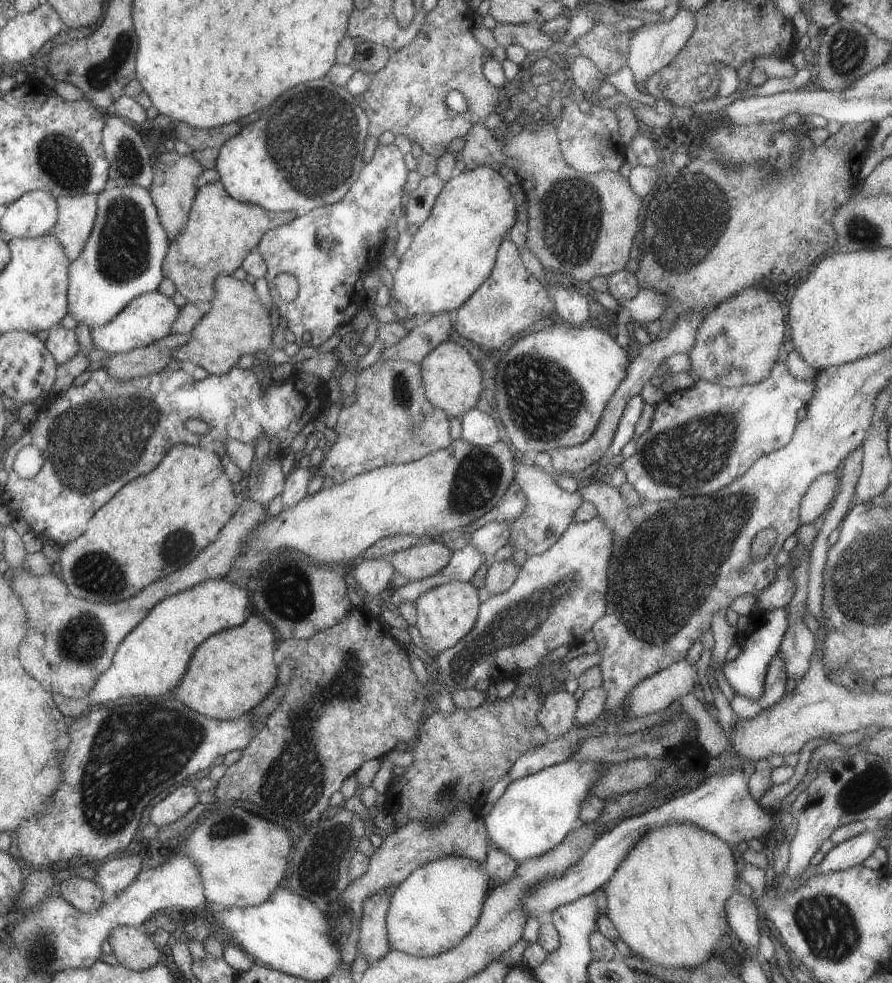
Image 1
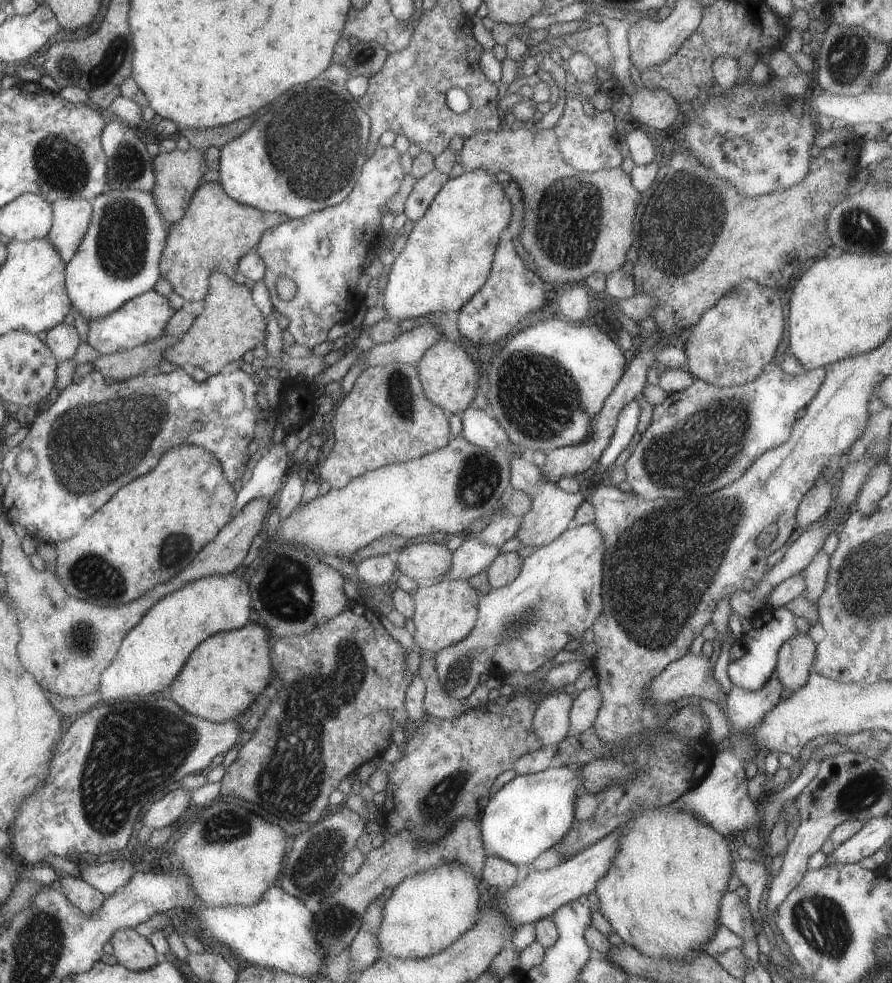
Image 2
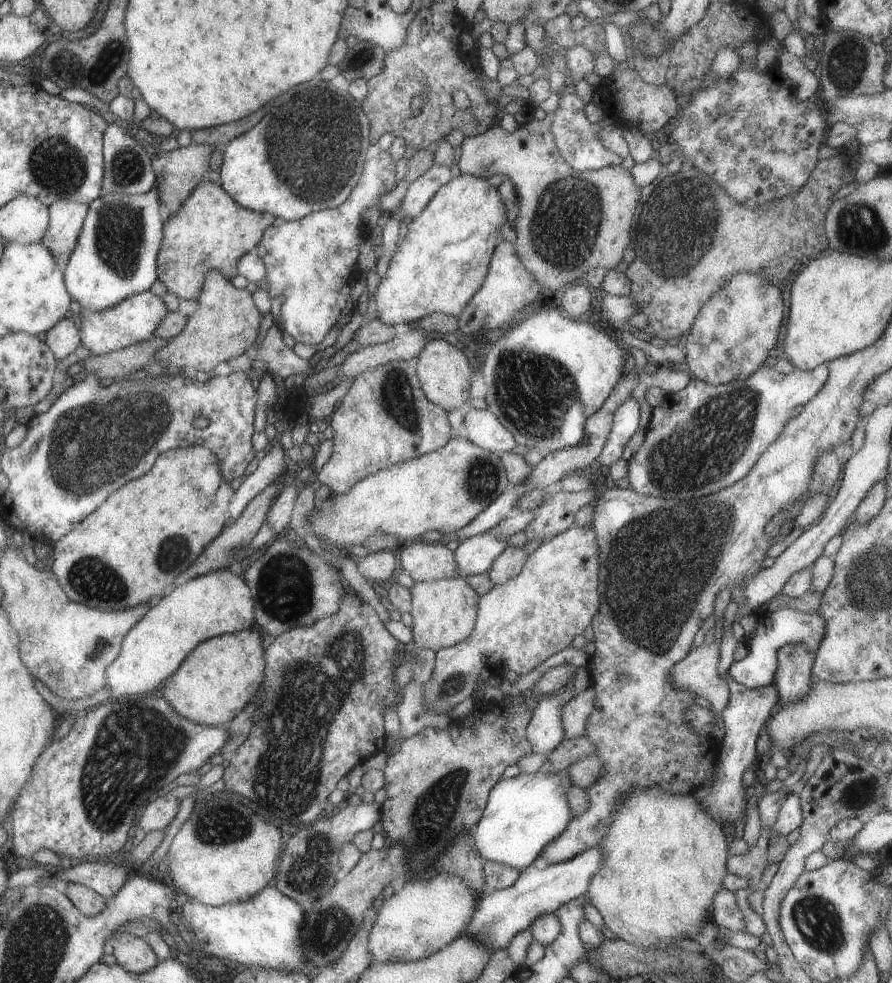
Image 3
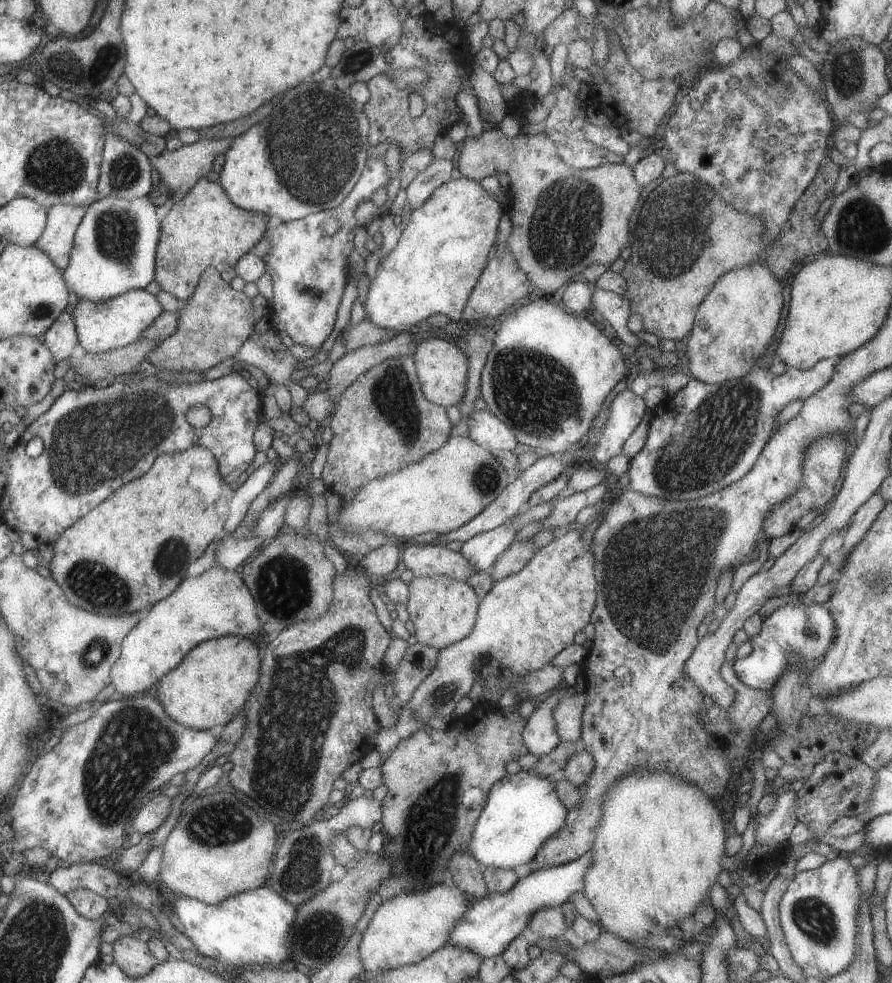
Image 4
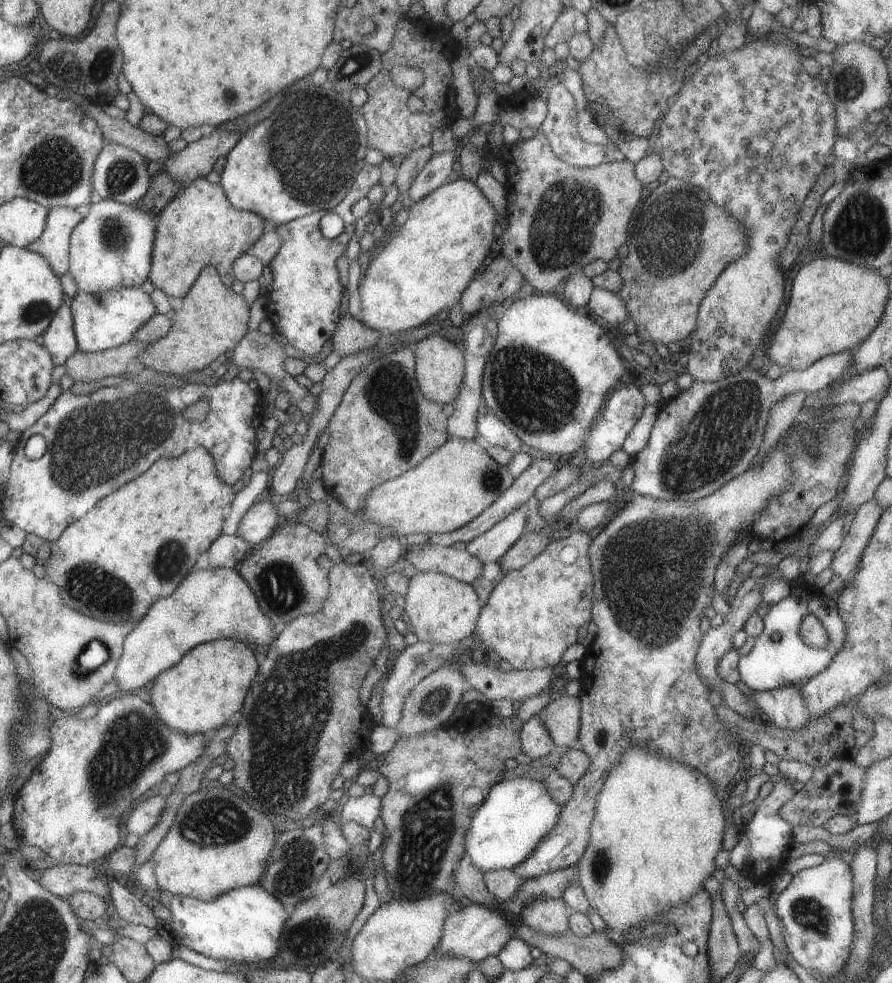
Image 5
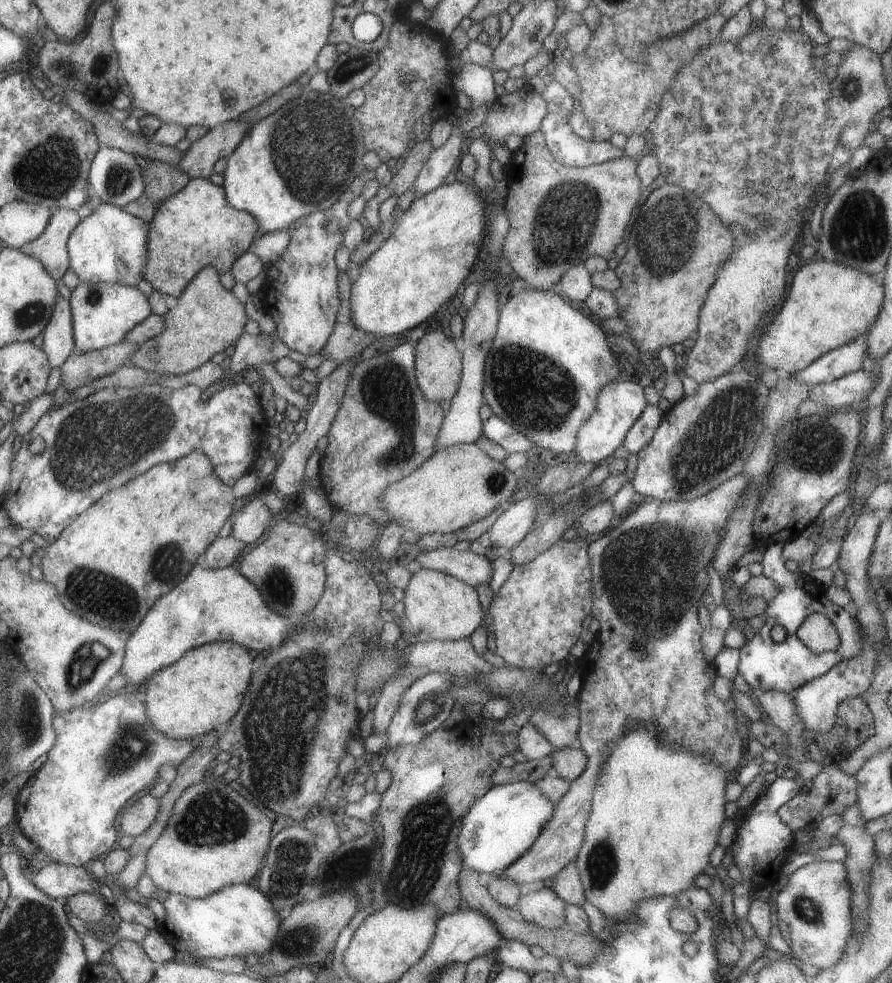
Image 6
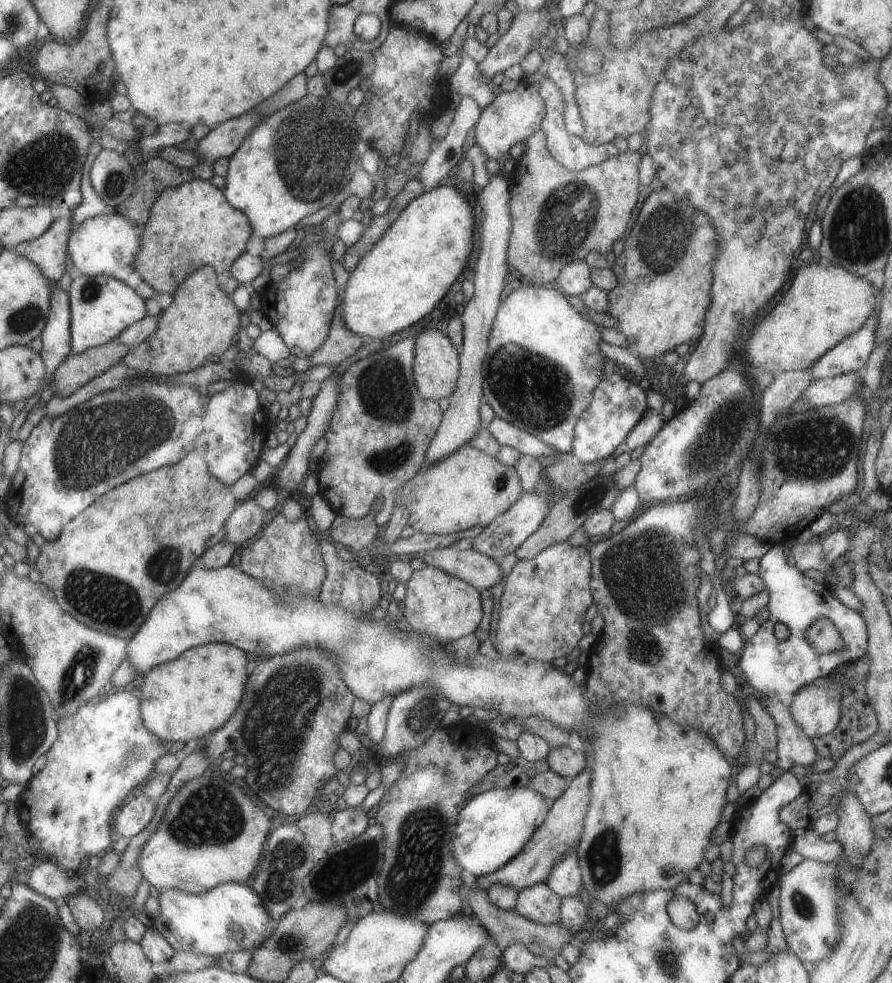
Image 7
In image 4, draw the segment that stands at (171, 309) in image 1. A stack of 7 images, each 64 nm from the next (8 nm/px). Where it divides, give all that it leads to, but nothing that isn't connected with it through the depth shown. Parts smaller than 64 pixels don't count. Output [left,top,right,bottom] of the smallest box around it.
[70,290,163,354]

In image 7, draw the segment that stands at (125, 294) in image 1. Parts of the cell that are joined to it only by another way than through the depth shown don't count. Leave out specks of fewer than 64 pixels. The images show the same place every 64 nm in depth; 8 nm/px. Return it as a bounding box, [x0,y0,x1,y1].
[66,209,142,288]

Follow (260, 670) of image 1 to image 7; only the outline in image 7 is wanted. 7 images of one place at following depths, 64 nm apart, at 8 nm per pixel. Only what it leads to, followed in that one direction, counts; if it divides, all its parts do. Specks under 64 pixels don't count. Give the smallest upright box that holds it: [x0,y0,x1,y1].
[135,643,247,744]

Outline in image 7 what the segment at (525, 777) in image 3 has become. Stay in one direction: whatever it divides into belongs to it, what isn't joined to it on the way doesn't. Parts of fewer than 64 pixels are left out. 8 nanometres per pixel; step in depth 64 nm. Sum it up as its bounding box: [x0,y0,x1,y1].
[451,783,549,877]

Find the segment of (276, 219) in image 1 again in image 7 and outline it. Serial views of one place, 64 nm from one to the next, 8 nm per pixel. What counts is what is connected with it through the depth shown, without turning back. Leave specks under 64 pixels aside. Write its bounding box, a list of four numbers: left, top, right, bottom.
[133,179,251,295]

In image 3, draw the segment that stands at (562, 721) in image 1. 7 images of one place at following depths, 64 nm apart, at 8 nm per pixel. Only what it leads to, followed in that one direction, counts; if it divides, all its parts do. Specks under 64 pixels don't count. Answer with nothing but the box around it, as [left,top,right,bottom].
[525,687,575,753]

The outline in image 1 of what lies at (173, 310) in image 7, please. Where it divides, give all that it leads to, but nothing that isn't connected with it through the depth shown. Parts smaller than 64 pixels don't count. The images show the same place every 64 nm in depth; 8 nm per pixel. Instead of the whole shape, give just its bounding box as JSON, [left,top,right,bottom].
[171,275,274,375]

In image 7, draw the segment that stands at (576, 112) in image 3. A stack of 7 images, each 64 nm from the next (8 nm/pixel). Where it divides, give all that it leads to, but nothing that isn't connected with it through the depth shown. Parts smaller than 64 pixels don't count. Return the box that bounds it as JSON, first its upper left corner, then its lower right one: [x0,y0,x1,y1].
[537,73,619,172]

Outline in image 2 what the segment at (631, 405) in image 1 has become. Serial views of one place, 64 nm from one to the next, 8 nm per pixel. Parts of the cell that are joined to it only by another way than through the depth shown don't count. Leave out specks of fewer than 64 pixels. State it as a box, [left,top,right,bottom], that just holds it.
[598,399,639,469]

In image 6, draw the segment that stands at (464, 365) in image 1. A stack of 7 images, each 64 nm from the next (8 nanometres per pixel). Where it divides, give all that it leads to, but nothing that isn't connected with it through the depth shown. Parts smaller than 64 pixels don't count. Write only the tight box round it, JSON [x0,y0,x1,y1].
[413,332,461,400]

